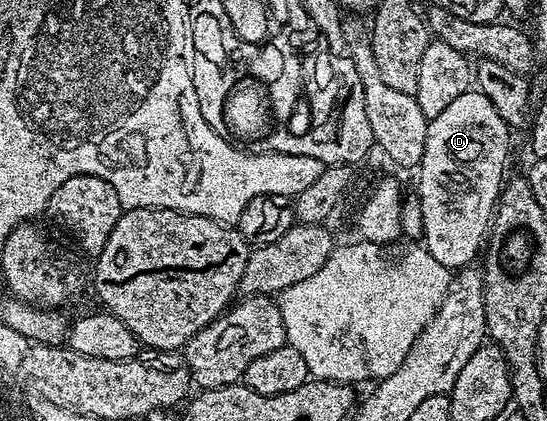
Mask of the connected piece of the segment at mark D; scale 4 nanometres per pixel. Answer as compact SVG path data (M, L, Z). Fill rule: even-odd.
M478 89L465 91L445 112L428 122L426 147L417 172L416 188L422 209L422 241L431 256L451 271L469 266L481 250L506 177L504 169L508 159L510 134L508 123L499 116L490 99Z

